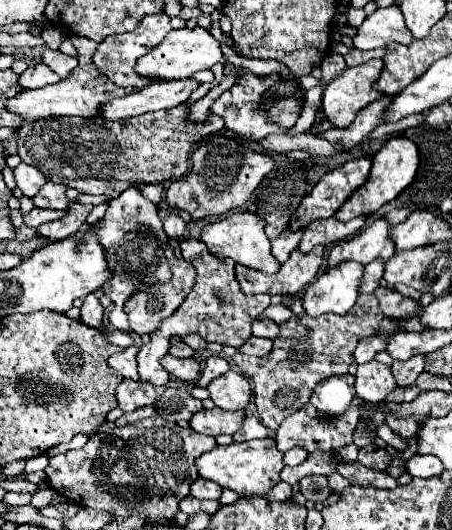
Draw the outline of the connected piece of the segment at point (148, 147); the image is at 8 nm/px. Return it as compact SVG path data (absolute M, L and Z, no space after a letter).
M192 104L116 122L102 120L100 116L32 120L16 130L18 156L58 184L72 186L84 194L104 194L114 200L136 184L168 184L182 178L190 168L192 146L224 128L224 120L216 114L210 114L206 122L190 120L190 108Z

